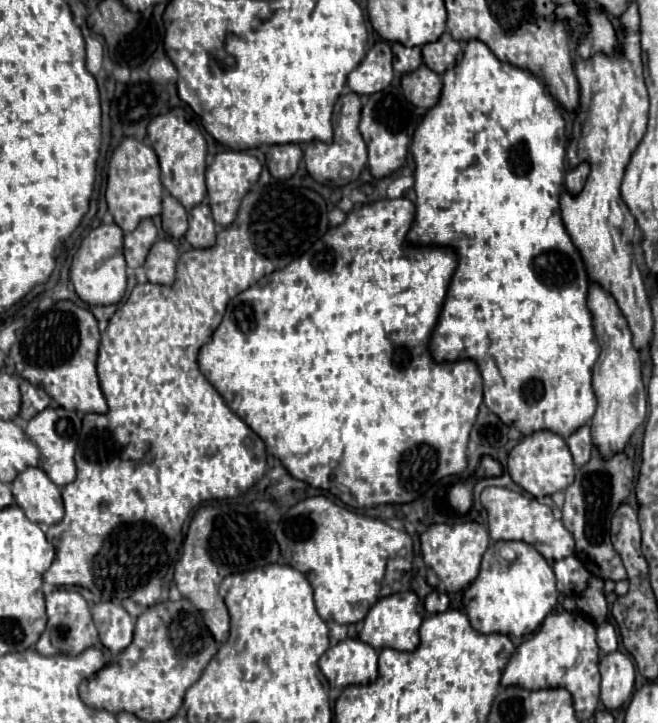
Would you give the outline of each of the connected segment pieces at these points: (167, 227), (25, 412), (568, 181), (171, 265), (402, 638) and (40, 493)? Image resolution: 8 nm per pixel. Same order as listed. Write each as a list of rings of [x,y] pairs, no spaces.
[[[165,194],[165,198],[163,198],[161,220],[163,220],[163,230],[171,238],[185,236],[185,232],[187,232],[187,210],[171,194]]]
[[[21,382],[21,396],[23,396],[23,402],[21,402],[21,418],[25,420],[31,420],[35,414],[39,414],[41,410],[45,410],[51,402],[49,394],[45,394],[45,390],[41,390],[39,386],[33,386],[31,382]]]
[[[585,162],[579,164],[575,170],[569,170],[569,172],[565,174],[565,186],[567,186],[567,190],[573,192],[573,194],[581,192],[587,174],[589,174],[589,164],[585,164]]]
[[[159,240],[151,246],[149,256],[145,260],[145,272],[149,282],[153,284],[173,284],[175,280],[175,264],[179,252],[171,240]]]
[[[397,592],[385,598],[379,598],[375,606],[369,610],[363,630],[359,632],[359,640],[373,646],[375,650],[393,648],[401,652],[411,652],[419,646],[419,626],[425,618],[423,602],[415,596],[415,592]]]
[[[27,468],[13,482],[11,490],[25,516],[37,524],[57,524],[63,518],[61,490],[49,480],[41,468]]]

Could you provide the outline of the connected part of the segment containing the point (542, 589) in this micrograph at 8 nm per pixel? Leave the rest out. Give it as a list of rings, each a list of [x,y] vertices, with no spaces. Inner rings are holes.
[[[493,542],[481,562],[479,576],[465,590],[465,612],[479,634],[507,634],[523,638],[533,634],[557,604],[555,574],[547,560],[525,542]]]

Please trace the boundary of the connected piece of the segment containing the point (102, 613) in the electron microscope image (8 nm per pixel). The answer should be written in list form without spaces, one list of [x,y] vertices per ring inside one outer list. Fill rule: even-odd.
[[[99,602],[91,608],[99,638],[113,654],[123,652],[133,640],[133,620],[121,604]]]

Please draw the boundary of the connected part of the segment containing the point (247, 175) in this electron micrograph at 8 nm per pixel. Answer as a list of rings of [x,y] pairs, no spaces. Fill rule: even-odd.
[[[226,150],[215,156],[215,162],[208,166],[205,174],[207,196],[206,201],[211,210],[213,218],[219,226],[229,226],[233,218],[237,216],[239,204],[243,196],[249,192],[249,188],[259,180],[261,164],[259,160],[247,151]]]

